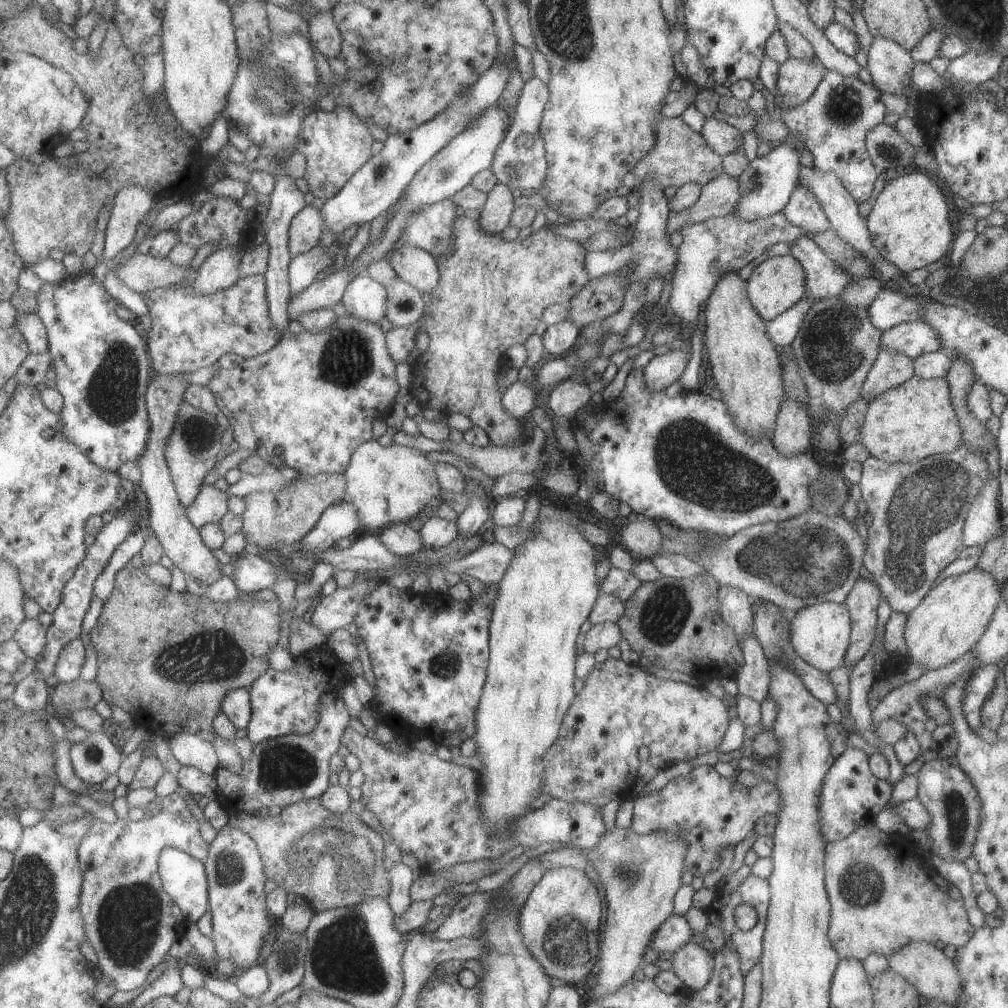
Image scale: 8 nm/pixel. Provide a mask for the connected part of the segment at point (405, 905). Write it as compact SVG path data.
M394 863L389 870L393 890L390 895L390 904L398 916L404 916L410 912L414 900L412 897L412 886L416 878L416 872L405 863Z

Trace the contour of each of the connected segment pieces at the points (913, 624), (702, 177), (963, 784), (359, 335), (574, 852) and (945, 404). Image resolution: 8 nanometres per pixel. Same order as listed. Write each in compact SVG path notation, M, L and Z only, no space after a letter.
M980 568L946 578L907 614L904 636L909 660L929 671L964 656L982 638L1002 599L1002 589L996 578Z
M661 117L656 120L655 147L633 168L632 174L636 177L637 183L650 178L665 189L668 186L680 188L692 182L703 187L714 178L718 178L722 171L723 156L710 148L702 133L692 130L684 123L682 117Z
M956 756L925 762L917 772L918 798L930 814L928 834L931 852L946 859L964 863L972 856L976 842L976 830L982 824L982 802L978 790L970 782L970 776L960 768Z
M352 314L340 317L338 324L330 330L324 330L320 334L314 334L306 330L305 333L294 334L288 332L284 340L278 344L274 350L255 358L244 358L243 362L233 369L222 369L215 374L210 381L210 390L216 395L220 408L224 414L230 418L234 428L235 447L249 448L265 458L272 467L281 471L295 469L304 476L319 476L319 474L346 474L353 463L354 453L362 444L374 440L374 424L376 420L382 418L383 410L394 410L396 398L402 392L400 382L398 382L398 370L396 370L397 360L389 347L387 332L382 330L382 326L362 320Z
M631 828L606 830L606 836L594 848L565 845L546 852L532 860L542 860L547 872L558 868L578 868L586 872L588 862L600 876L600 886L604 888L604 899L608 902L606 930L602 938L602 954L598 960L596 986L587 997L602 998L614 994L622 984L634 978L636 970L642 968L646 948L650 946L652 934L657 932L674 910L674 897L683 885L682 874L686 870L688 844L682 836L668 832L638 834Z
M914 375L869 402L860 443L872 457L884 462L911 463L937 454L950 454L962 446L962 430L946 378L923 379Z

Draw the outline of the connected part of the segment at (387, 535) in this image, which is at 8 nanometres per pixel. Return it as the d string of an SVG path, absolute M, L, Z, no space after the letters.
M408 523L394 524L378 533L386 546L398 556L413 556L425 548L421 531L414 530Z

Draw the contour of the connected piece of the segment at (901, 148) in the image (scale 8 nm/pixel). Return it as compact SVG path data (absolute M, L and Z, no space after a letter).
M879 124L866 135L866 146L874 166L879 172L892 168L915 168L916 149L908 143L895 126Z

